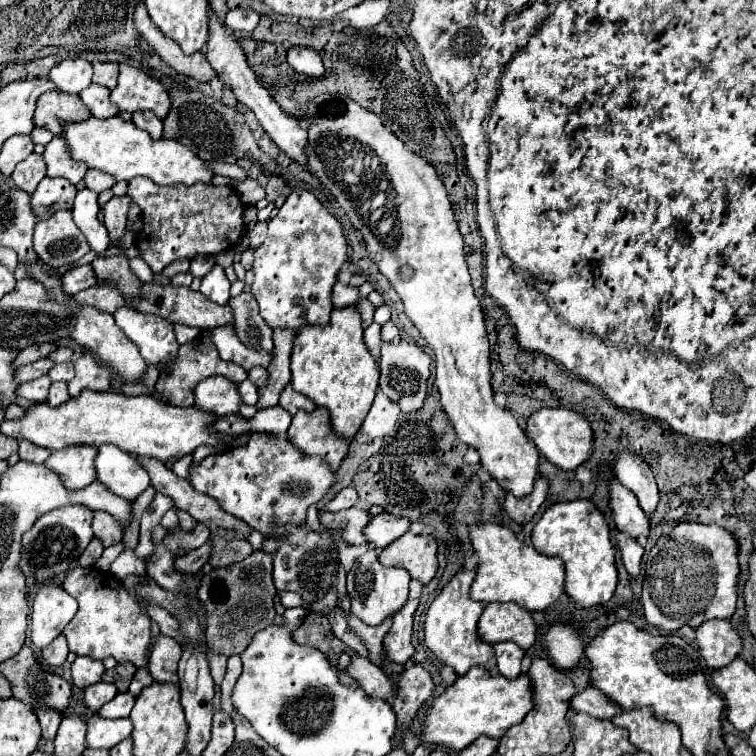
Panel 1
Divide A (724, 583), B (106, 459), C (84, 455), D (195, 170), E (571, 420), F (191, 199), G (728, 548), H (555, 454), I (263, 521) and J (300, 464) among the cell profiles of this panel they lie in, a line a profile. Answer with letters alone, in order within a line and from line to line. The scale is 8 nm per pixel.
A G
B
C
D
E H
F
I J

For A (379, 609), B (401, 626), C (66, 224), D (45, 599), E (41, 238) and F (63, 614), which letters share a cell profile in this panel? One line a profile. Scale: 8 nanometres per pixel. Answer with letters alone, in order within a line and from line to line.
A
B
C E
D F

